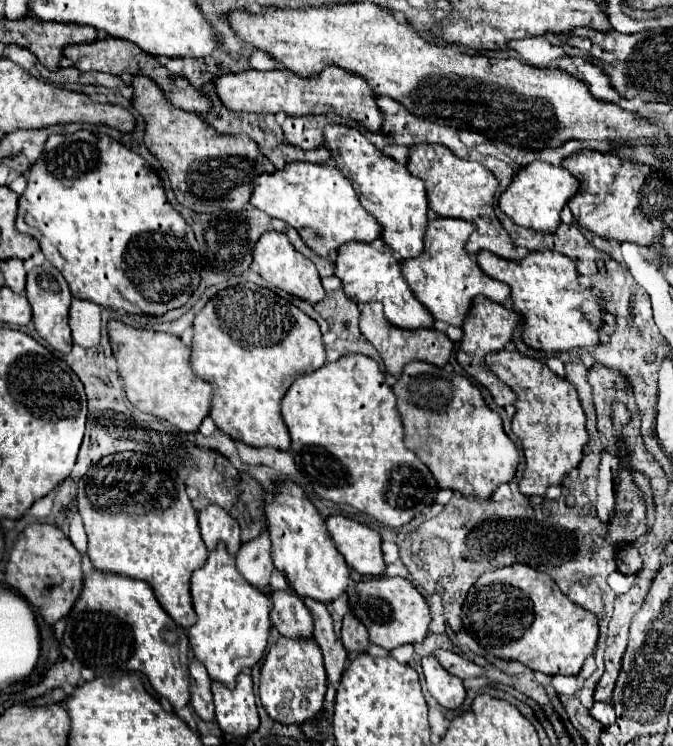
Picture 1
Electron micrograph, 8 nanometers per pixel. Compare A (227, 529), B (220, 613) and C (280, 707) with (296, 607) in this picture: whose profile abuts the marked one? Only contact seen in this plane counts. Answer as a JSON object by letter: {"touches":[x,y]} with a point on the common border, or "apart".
{"A":"apart","B":{"touches":[270,610]},"C":{"touches":[296,636]}}

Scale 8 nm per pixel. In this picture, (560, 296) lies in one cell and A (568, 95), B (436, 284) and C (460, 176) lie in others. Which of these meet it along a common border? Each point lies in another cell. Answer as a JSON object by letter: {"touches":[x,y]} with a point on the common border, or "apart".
{"A":"apart","B":{"touches":[495,279]},"C":{"touches":[498,256]}}

